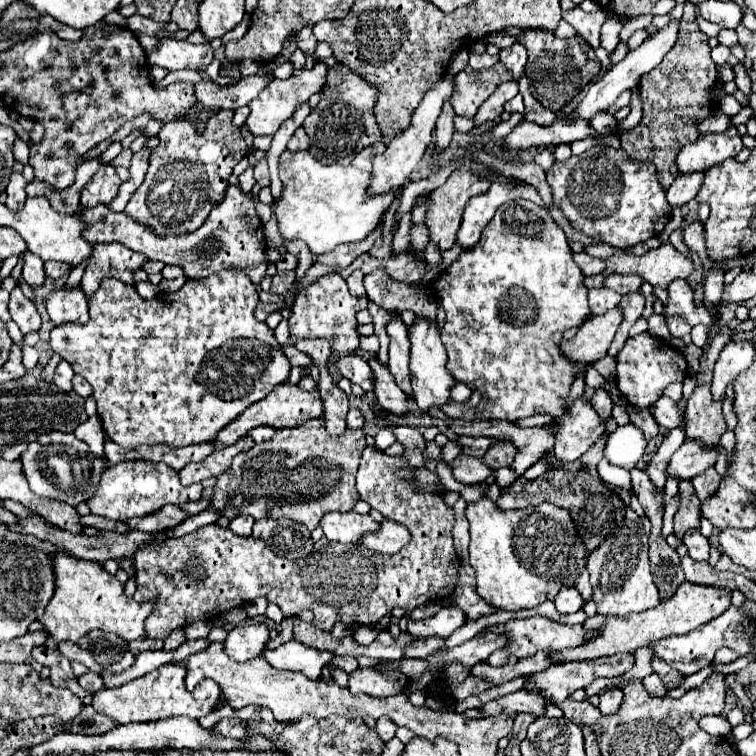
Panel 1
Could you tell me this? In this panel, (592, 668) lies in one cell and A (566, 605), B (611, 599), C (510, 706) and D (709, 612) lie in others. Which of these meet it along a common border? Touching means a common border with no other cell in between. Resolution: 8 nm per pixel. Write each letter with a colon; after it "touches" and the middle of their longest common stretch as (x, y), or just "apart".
A: apart
B: apart
C: touches (543, 696)
D: touches (577, 660)

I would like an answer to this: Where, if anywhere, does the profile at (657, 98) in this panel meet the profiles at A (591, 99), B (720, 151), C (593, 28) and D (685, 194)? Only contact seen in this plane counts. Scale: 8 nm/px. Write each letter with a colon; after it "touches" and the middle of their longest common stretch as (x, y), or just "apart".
A: touches (663, 57)
B: touches (679, 152)
C: apart
D: touches (672, 182)

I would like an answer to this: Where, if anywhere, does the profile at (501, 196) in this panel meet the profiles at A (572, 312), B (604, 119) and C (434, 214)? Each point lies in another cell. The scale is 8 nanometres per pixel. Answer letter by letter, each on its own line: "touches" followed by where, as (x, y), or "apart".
A: touches (504, 204)
B: apart
C: touches (465, 207)

